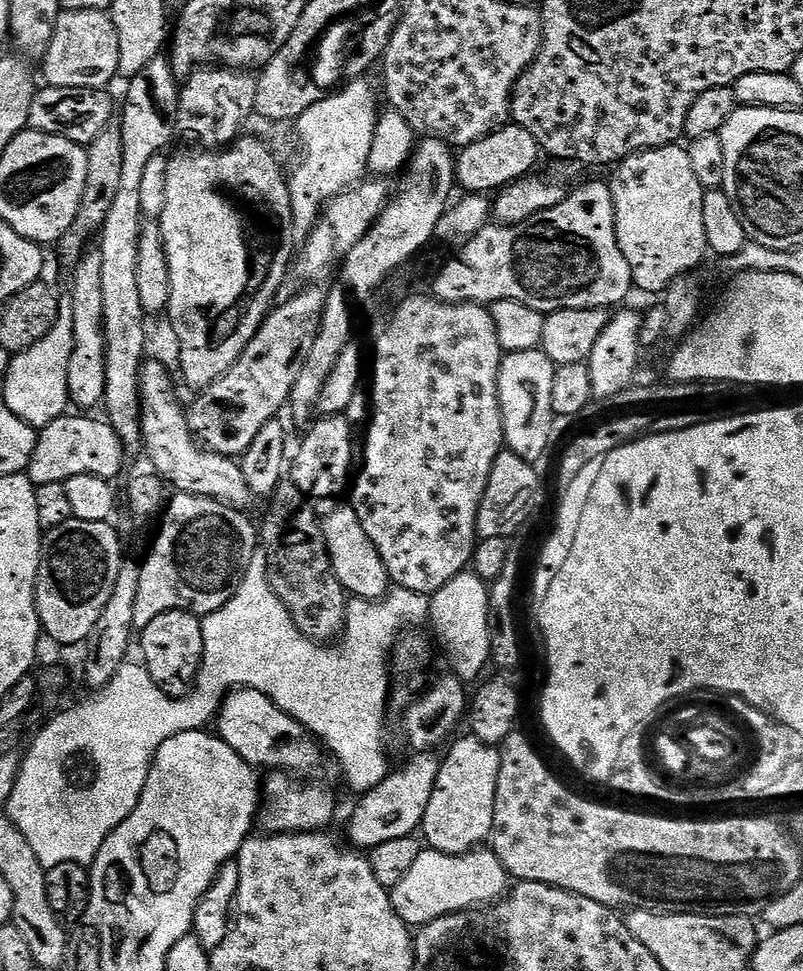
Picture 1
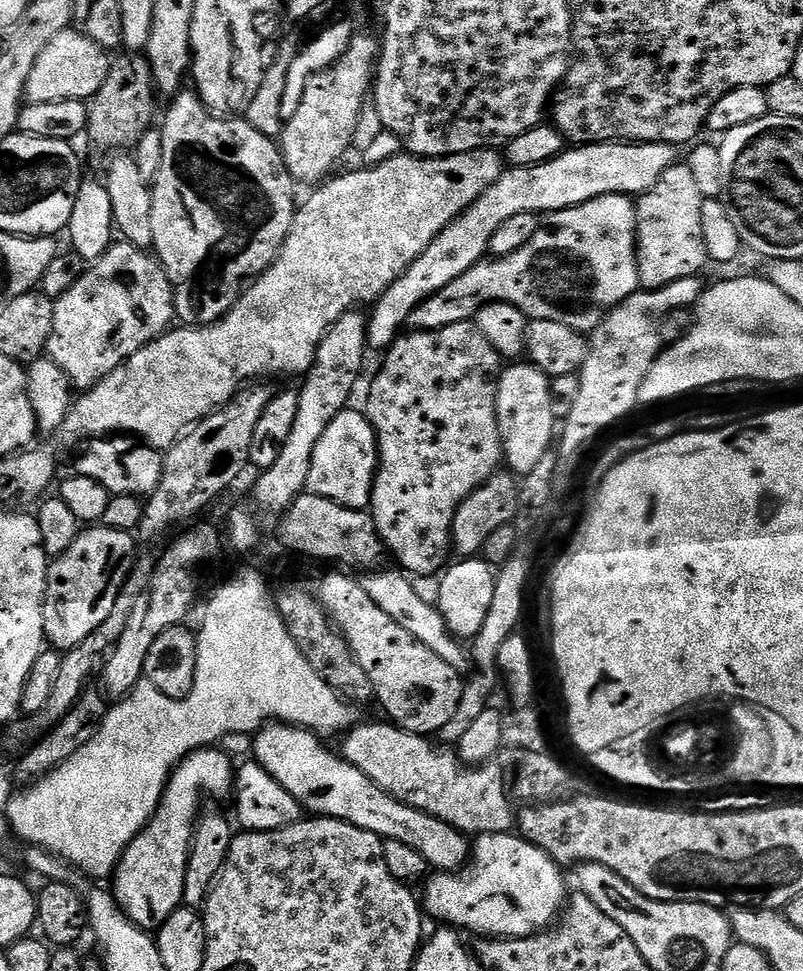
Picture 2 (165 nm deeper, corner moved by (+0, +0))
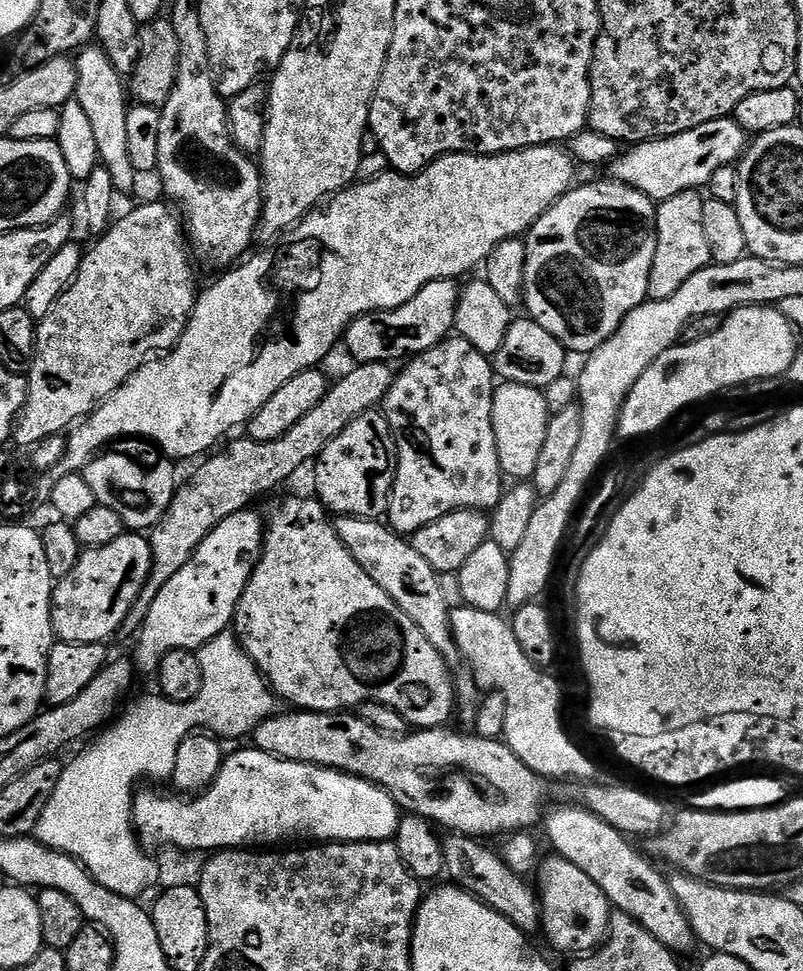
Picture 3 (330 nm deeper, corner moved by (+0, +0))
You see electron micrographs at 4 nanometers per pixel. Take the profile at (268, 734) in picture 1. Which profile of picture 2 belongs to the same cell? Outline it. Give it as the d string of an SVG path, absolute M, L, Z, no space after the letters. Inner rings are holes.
M269 722L255 733L253 740L256 740L252 744L255 763L261 764L266 774L289 792L305 813L350 822L362 830L370 830L370 834L383 841L406 842L406 846L418 850L429 869L436 872L457 873L468 863L470 840L465 833L386 794L333 749L332 753L317 733L307 728L294 728L291 724Z

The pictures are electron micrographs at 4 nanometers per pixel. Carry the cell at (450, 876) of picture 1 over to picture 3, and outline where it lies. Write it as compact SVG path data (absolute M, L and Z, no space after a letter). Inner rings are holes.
M555 854L541 859L538 864L540 868L540 888L538 887L538 899L540 901L540 923L542 925L542 936L548 939L552 948L560 952L576 952L572 954L587 954L600 947L608 934L608 924L612 920L613 909L610 907L604 891L598 887L590 878L590 874L582 874L578 866L574 866L568 860Z

